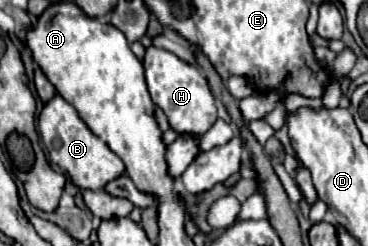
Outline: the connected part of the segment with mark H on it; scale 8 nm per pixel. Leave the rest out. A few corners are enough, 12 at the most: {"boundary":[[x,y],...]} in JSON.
{"boundary":[[145,50],[151,100],[177,134],[203,136],[217,122],[197,66]]}

